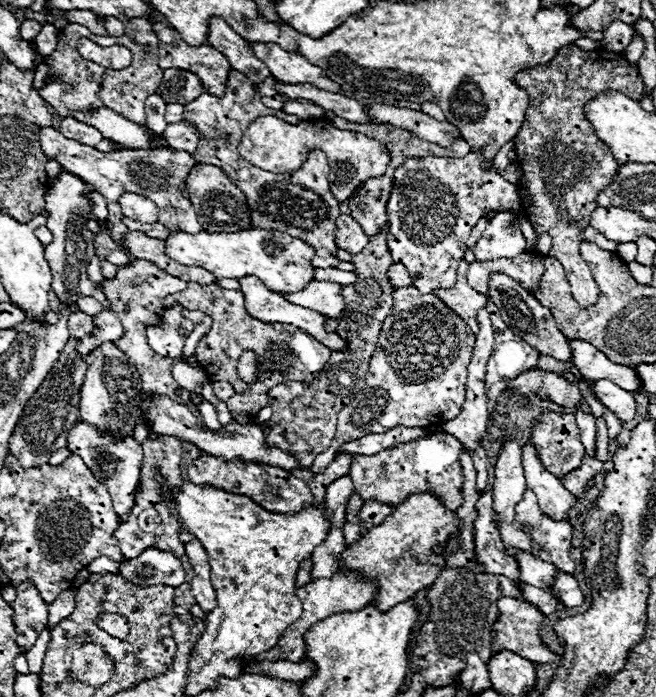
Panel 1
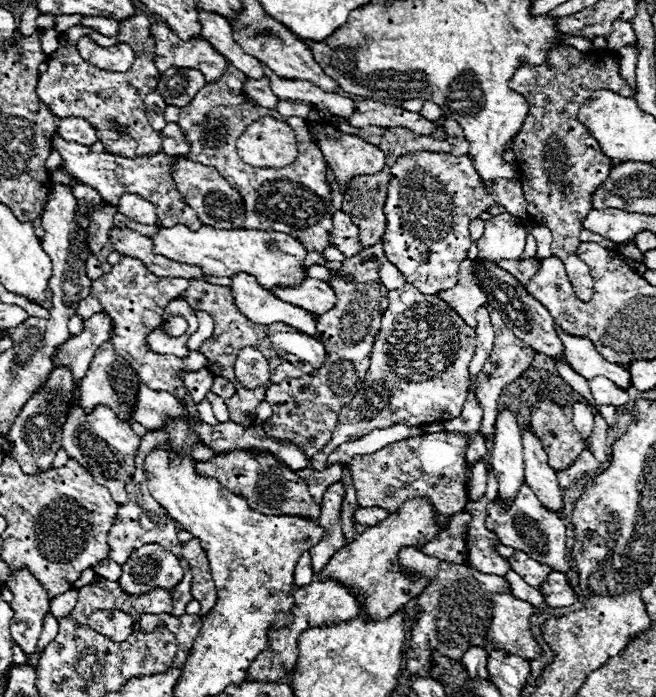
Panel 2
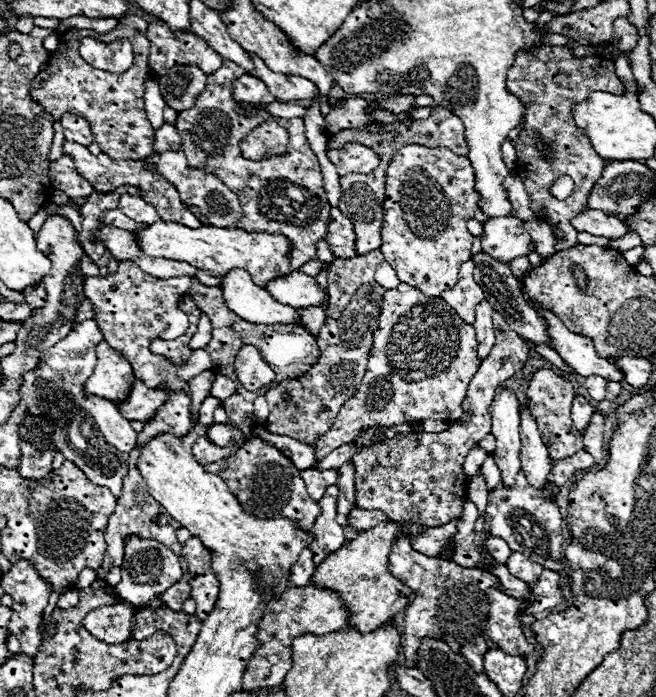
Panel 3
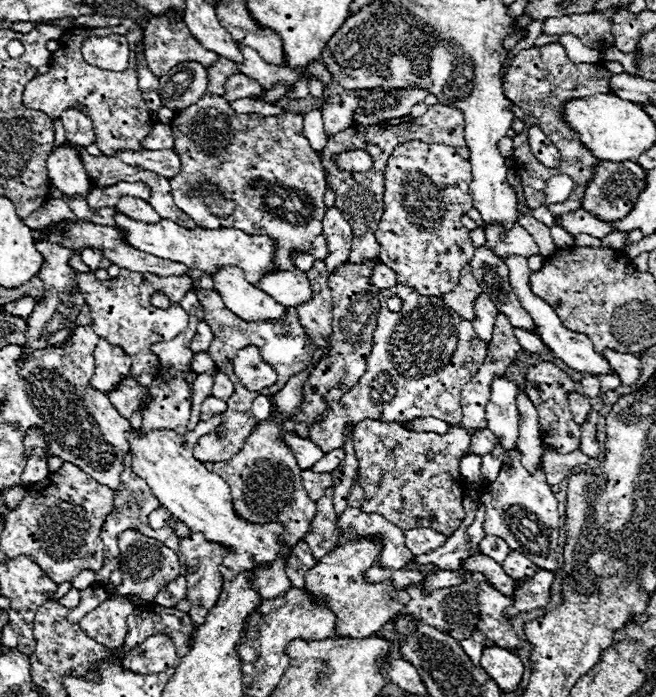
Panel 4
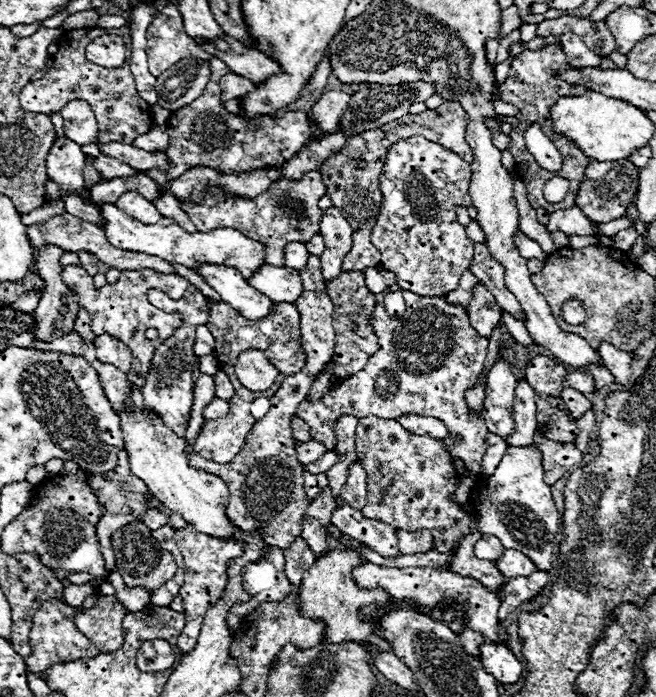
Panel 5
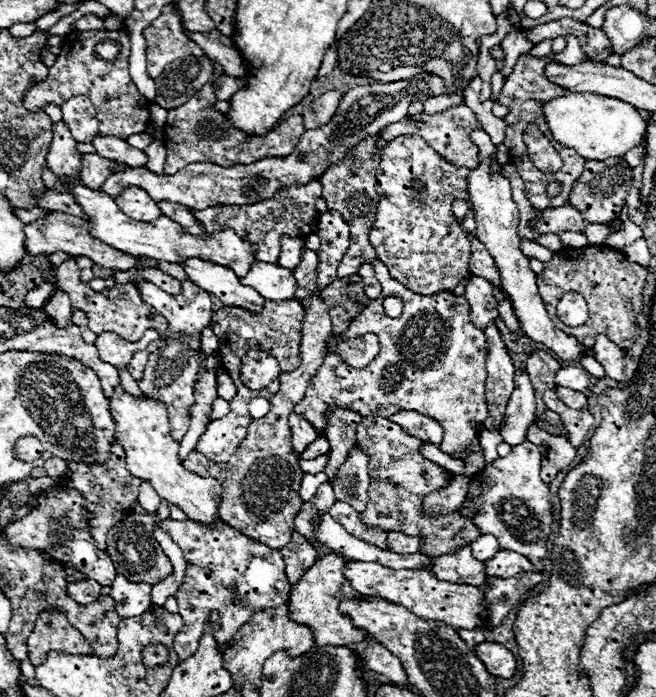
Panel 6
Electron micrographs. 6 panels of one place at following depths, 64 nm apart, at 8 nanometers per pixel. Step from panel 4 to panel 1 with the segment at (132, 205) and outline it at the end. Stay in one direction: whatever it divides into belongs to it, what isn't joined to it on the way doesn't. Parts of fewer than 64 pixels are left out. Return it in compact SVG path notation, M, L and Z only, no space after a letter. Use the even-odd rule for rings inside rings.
M126 192L126 194L120 196L118 202L120 202L120 208L122 208L122 214L132 218L132 220L146 222L146 224L152 224L152 222L158 220L158 208L152 204L152 200L144 198L144 196Z

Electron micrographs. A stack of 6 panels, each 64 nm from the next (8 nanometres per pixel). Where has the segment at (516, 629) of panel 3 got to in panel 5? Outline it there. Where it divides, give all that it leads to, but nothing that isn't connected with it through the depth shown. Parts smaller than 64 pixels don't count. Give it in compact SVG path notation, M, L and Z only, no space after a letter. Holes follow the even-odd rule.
M370 562L354 568L352 574L354 574L356 584L360 588L378 588L378 586L382 586L394 598L406 598L406 602L410 602L412 598L416 598L418 604L426 604L426 606L434 606L440 600L450 602L452 598L468 602L470 608L466 612L466 624L472 630L484 634L492 642L502 644L504 640L508 640L506 628L498 620L498 608L500 608L502 600L500 600L500 596L496 596L496 592L484 588L478 580L470 580L470 578L464 578L460 574L440 570L440 568L388 568L388 566L376 566L376 564L370 564Z

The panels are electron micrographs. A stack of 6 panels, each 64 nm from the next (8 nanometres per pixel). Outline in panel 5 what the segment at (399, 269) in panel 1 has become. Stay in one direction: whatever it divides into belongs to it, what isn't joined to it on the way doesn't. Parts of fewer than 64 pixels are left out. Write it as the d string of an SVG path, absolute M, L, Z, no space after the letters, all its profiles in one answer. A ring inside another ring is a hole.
M366 268L366 270L364 270L364 276L366 276L368 288L370 288L374 294L380 294L380 292L384 292L388 286L396 284L396 278L394 278L392 272L388 272L388 270Z

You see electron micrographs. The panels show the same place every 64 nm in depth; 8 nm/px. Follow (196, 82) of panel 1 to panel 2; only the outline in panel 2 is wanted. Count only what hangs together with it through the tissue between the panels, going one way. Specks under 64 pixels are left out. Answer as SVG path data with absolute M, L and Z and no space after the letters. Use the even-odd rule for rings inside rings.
M170 68L170 70L164 72L164 90L162 90L162 86L160 86L158 92L164 96L166 104L172 104L172 106L182 108L182 106L186 106L204 86L206 86L206 82L204 82L204 76L202 76L200 72L196 72L196 70L192 70L192 68Z

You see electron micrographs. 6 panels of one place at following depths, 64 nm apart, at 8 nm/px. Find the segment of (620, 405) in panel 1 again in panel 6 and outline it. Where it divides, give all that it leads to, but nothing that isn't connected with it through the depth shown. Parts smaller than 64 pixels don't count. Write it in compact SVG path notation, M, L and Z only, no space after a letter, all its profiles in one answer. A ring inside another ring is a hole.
M566 366L556 374L556 384L576 392L586 392L590 388L590 374L580 366Z

